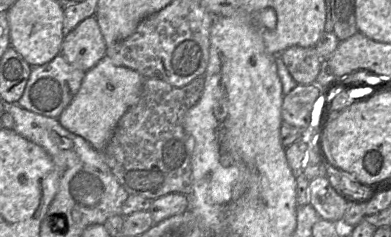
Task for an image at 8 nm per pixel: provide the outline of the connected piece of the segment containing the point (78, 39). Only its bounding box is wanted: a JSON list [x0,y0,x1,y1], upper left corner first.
[62,16,106,71]

